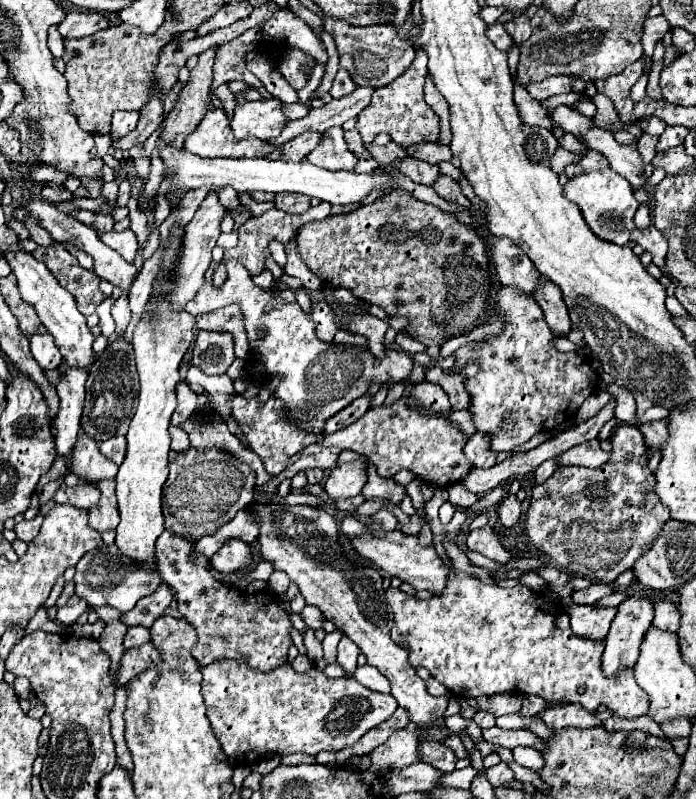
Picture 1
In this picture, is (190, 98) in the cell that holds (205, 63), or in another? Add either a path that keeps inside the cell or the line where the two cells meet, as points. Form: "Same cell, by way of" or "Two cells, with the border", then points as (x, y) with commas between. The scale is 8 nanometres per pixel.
Same cell, by way of (197, 81)

